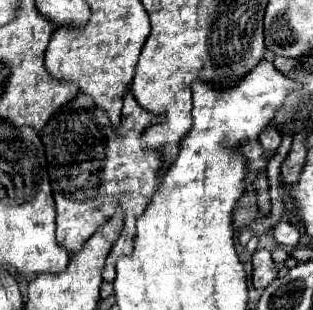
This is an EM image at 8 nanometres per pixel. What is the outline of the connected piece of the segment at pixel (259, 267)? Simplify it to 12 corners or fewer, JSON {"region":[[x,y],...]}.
{"region":[[267,249],[253,253],[253,287],[267,289],[277,265]]}

